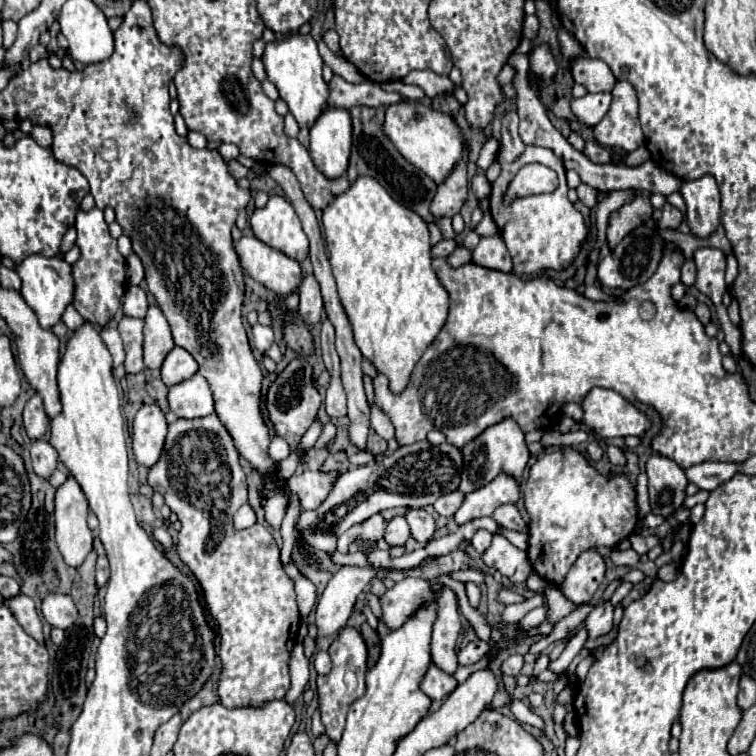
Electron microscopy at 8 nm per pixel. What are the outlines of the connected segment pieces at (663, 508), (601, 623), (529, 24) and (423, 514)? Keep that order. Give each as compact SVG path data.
M653 455L647 461L647 477L649 477L649 497L651 497L651 513L661 517L671 517L677 509L681 509L685 501L687 477L683 469L661 455Z
M605 601L593 607L589 617L585 619L585 627L589 631L589 637L595 639L599 635L605 635L613 625L613 603Z
M526 15L525 17L525 27L523 27L523 35L529 40L534 40L537 36L539 30L539 21L537 16Z
M407 509L403 513L403 517L407 519L409 527L411 527L411 535L421 543L425 545L433 533L435 533L435 519L431 513L427 513L425 509Z

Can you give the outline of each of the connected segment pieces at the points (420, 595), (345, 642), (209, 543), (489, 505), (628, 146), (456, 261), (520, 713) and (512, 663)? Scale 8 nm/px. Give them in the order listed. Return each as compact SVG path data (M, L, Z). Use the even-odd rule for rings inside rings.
M407 577L395 583L381 597L383 619L391 629L399 629L417 609L427 605L433 599L433 585L427 579Z
M355 627L341 629L339 637L331 643L329 655L333 661L333 667L327 675L317 677L317 689L319 689L319 707L321 707L321 719L325 725L327 735L333 741L339 741L343 729L345 729L345 717L355 699L359 699L365 693L365 673L367 673L367 647L365 641Z
M217 413L199 419L177 419L169 425L169 437L165 439L159 461L149 469L147 483L165 497L165 503L181 521L177 537L177 551L181 561L199 579L209 613L217 619L217 631L221 635L219 657L223 661L223 673L219 679L219 697L225 707L263 705L269 699L283 699L289 689L289 653L297 641L299 609L295 601L293 581L281 567L279 547L267 527L255 523L249 529L233 527L233 513L247 501L245 471L239 463L233 437L219 421Z
M501 473L489 485L465 495L463 505L455 513L455 521L457 521L457 525L463 525L463 523L469 523L473 519L487 517L499 505L517 503L517 499L519 499L519 487L517 487L515 479Z
M617 81L613 87L613 103L607 115L595 125L595 139L603 147L635 151L643 145L643 131L639 125L639 101L635 89L627 81Z
M459 245L459 247L447 257L447 261L449 261L453 267L461 267L461 265L465 265L465 263L471 261L471 251L469 251L465 245Z
M511 697L511 709L513 709L513 715L517 717L517 721L529 723L529 725L533 725L533 727L537 727L537 729L543 729L543 719L537 717L527 705L523 705L521 699Z
M509 655L505 661L503 661L503 665L501 665L501 671L505 673L505 675L513 675L513 677L517 677L519 675L519 671L521 671L521 667L523 667L523 655Z

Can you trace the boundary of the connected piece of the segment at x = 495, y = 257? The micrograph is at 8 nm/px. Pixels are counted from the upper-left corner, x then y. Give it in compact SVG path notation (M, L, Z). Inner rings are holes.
M501 235L481 237L479 245L473 249L473 263L483 265L487 269L503 271L503 273L513 271L513 261L511 261L511 255Z

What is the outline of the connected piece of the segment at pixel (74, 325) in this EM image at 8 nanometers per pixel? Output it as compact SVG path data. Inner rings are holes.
M69 305L69 307L67 307L67 311L63 313L63 319L61 319L61 321L63 321L63 323L65 323L71 331L79 329L79 327L85 323L85 319L77 313L77 310L73 307L73 305Z

